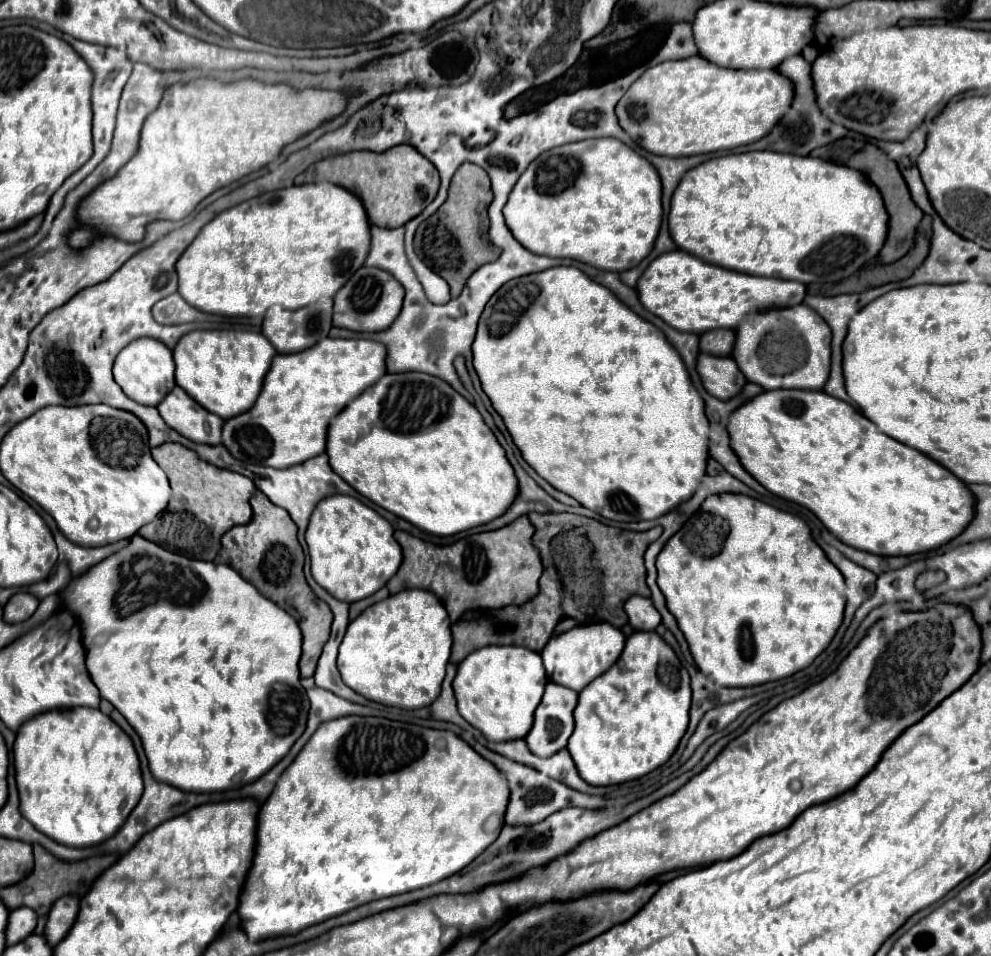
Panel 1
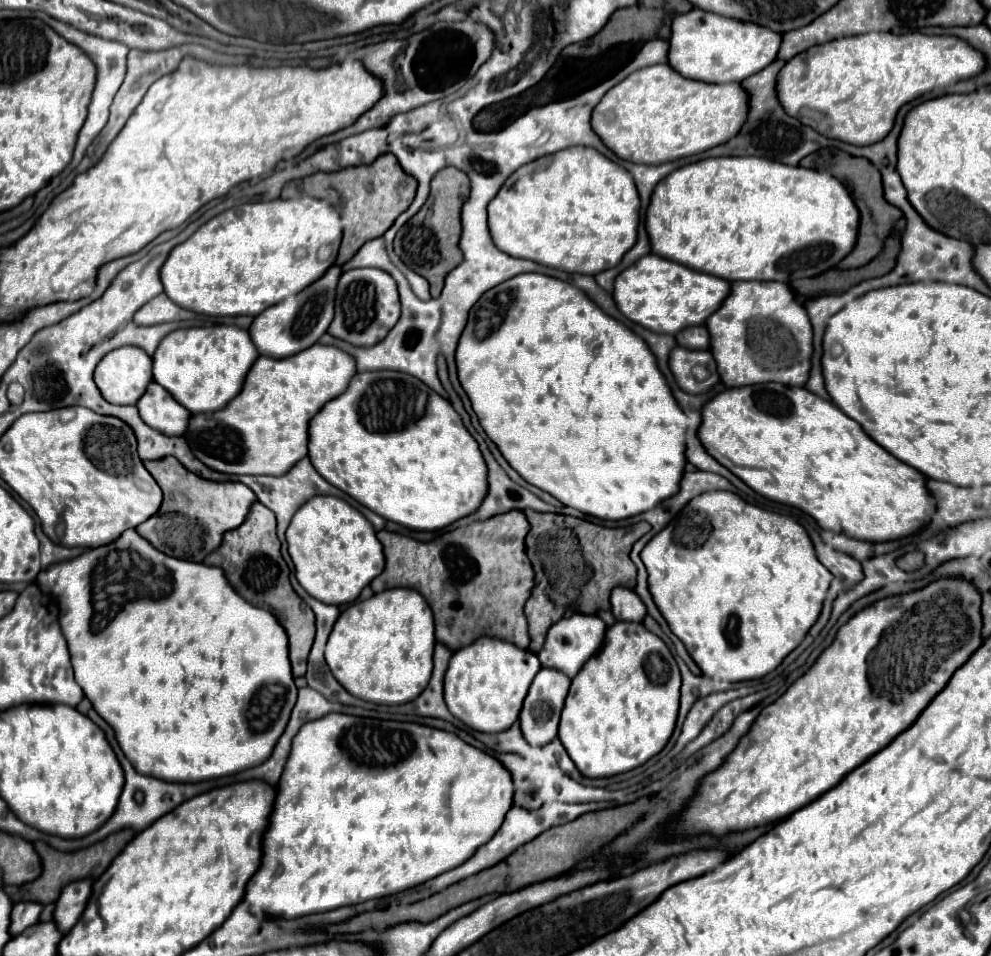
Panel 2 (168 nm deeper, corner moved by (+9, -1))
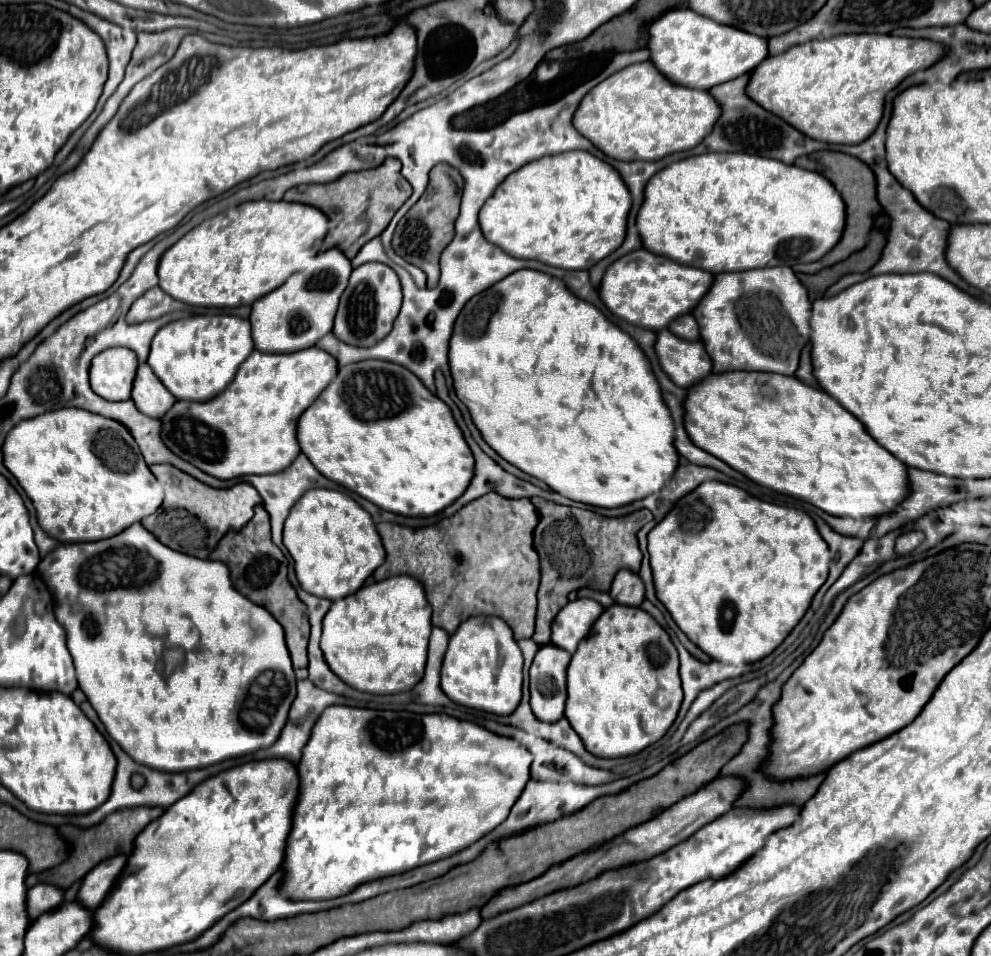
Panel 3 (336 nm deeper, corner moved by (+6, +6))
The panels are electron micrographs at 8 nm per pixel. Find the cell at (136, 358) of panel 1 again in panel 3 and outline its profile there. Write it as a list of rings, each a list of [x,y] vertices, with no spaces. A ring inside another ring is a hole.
[[[126,347],[106,349],[92,359],[90,387],[96,395],[108,401],[126,401],[130,399],[136,367],[138,359],[134,351]]]

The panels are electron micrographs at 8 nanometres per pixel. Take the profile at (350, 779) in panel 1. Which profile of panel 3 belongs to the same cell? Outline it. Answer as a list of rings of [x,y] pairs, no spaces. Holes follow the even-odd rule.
[[[346,705],[328,707],[322,713],[322,719],[318,719],[318,723],[314,725],[314,735],[310,735],[310,743],[306,743],[302,751],[302,759],[298,763],[300,797],[294,809],[292,833],[288,837],[286,857],[282,863],[282,867],[286,867],[286,883],[282,883],[282,891],[286,891],[290,899],[310,899],[310,901],[334,899],[338,895],[348,895],[362,883],[404,873],[408,869],[454,855],[456,851],[478,841],[482,835],[490,833],[498,823],[506,819],[506,815],[510,813],[510,807],[516,803],[518,795],[524,791],[530,779],[530,763],[532,763],[532,755],[524,745],[520,745],[520,741],[496,735],[472,721],[460,721],[440,713],[418,715],[410,711],[376,711],[376,709],[360,709],[360,707],[346,707]]]

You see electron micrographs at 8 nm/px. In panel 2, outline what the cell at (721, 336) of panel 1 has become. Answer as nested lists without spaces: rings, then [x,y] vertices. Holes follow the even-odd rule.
[[[693,326],[683,330],[683,334],[677,334],[677,344],[689,350],[709,350],[711,336],[705,326]]]

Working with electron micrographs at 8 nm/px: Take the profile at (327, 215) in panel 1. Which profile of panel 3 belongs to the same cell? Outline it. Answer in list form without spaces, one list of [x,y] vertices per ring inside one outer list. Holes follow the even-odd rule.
[[[248,201],[214,216],[210,221],[200,223],[188,231],[178,243],[174,243],[160,259],[158,277],[160,289],[170,297],[200,307],[238,307],[252,305],[256,299],[280,287],[302,263],[314,257],[326,237],[326,215],[306,207],[302,203],[286,201]]]

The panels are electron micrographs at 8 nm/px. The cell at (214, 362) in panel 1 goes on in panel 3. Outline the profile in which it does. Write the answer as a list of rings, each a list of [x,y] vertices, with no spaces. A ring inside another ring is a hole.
[[[198,315],[164,325],[152,339],[148,365],[176,399],[208,401],[228,387],[252,349],[250,323],[246,319],[234,315]]]

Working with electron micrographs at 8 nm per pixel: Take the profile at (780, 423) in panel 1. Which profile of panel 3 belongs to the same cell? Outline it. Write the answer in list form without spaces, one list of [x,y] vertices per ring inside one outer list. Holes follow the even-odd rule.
[[[758,371],[710,373],[702,383],[688,389],[684,411],[684,427],[694,445],[722,459],[754,483],[812,503],[830,515],[854,519],[878,517],[900,507],[908,495],[906,465],[880,447],[864,425],[828,393],[806,385],[796,377]]]

